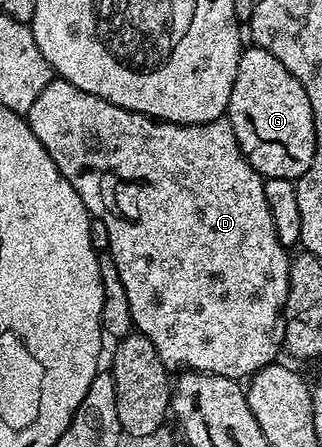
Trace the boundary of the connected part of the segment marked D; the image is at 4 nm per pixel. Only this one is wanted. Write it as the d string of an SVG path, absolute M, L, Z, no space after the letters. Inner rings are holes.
M53 77L38 93L38 101L30 105L27 121L34 137L42 141L46 153L58 165L62 177L74 185L78 197L86 205L92 219L103 221L110 233L108 251L114 265L118 265L118 277L122 277L122 285L126 285L126 298L130 300L132 326L139 334L146 336L158 349L158 357L162 357L165 367L169 369L187 369L204 371L208 375L221 375L237 381L247 380L255 373L277 358L278 343L272 340L272 326L277 326L281 318L284 302L288 296L290 285L290 251L278 241L278 233L274 229L274 217L270 217L270 205L266 205L264 179L249 164L238 145L238 137L234 137L234 129L227 118L215 119L202 125L182 125L181 123L161 123L149 115L134 113L122 109L118 105L110 105L110 101L102 101L102 97L94 97L94 93L86 93L70 81Z

